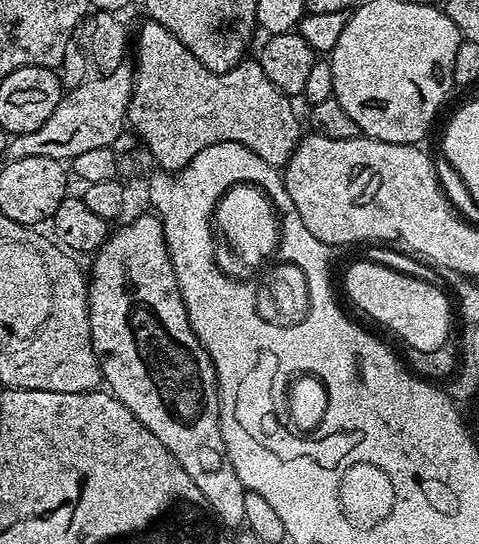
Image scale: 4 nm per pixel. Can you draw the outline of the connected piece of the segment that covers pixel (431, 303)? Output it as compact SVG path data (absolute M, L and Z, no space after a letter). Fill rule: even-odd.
M365 260L354 263L345 272L344 290L348 293L349 300L366 317L373 318L378 325L385 326L388 330L393 330L408 345L409 351L434 352L445 349L447 342L444 341L452 330L452 322L454 326L454 306L449 295L440 286L414 280L414 276Z

